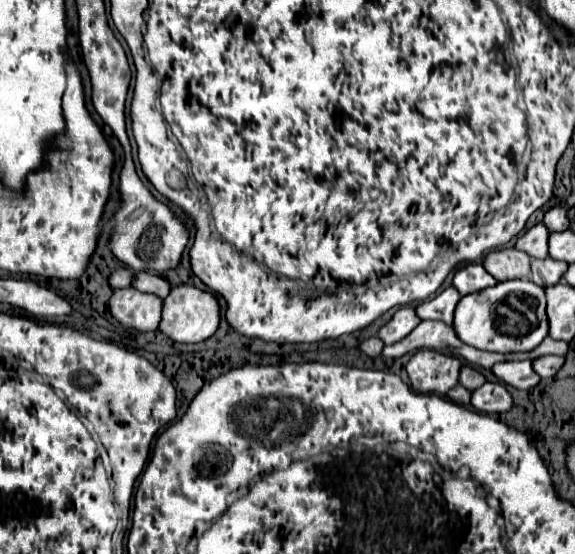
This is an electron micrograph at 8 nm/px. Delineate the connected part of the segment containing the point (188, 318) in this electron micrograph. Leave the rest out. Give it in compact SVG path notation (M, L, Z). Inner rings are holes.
M176 285L162 301L160 331L178 343L200 343L214 335L220 323L220 307L210 291L200 291L194 285Z

